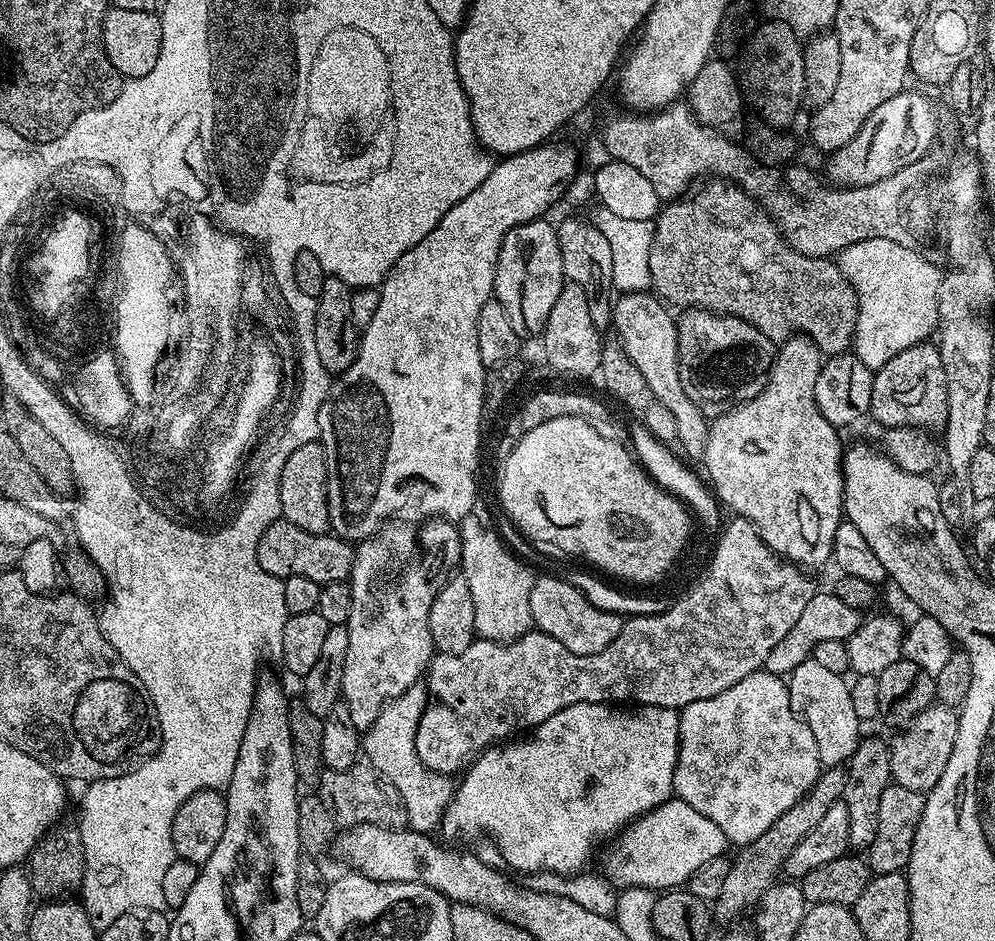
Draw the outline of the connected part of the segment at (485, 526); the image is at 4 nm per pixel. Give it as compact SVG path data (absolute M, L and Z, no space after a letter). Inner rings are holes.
M483 506L477 507L458 521L460 530L460 564L462 575L474 598L474 626L481 640L507 642L525 636L533 627L530 614L530 590L534 579L531 572L504 545L492 516Z

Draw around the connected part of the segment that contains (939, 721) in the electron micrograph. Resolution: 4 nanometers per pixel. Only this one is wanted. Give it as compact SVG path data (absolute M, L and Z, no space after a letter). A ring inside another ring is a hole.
M934 702L922 714L918 714L888 744L890 774L892 783L906 786L906 790L927 793L938 786L950 754L954 754L954 738L958 738L959 715L953 709L939 702Z

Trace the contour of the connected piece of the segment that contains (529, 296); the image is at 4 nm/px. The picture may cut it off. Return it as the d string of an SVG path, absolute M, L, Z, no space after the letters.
M541 218L514 226L514 230L506 234L496 259L494 299L502 306L502 310L506 310L510 326L514 326L521 338L527 337L527 332L543 333L546 318L550 318L550 310L554 307L554 298L558 298L566 282L558 234L556 228L546 221Z

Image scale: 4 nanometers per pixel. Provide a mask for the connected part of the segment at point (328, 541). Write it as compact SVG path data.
M283 518L276 520L263 532L256 553L262 570L280 579L290 576L309 577L323 586L332 581L347 581L352 574L354 548L349 541L335 534L312 535Z

